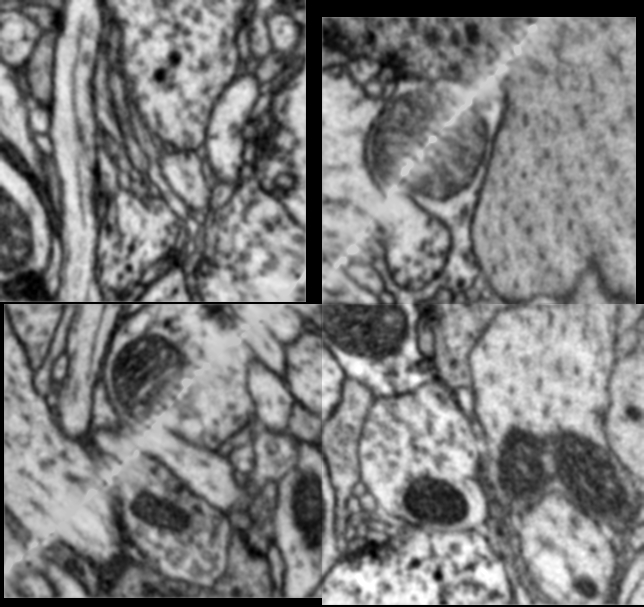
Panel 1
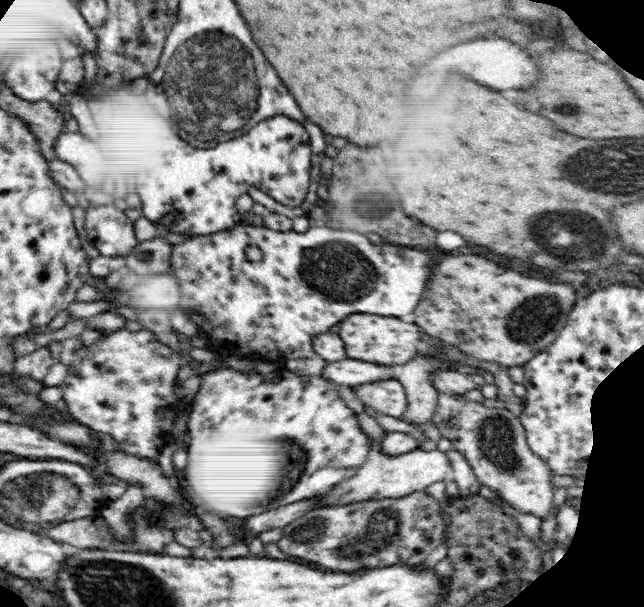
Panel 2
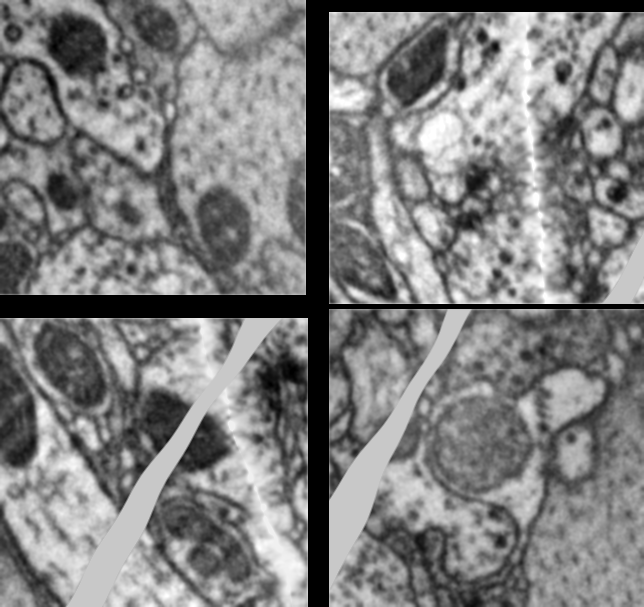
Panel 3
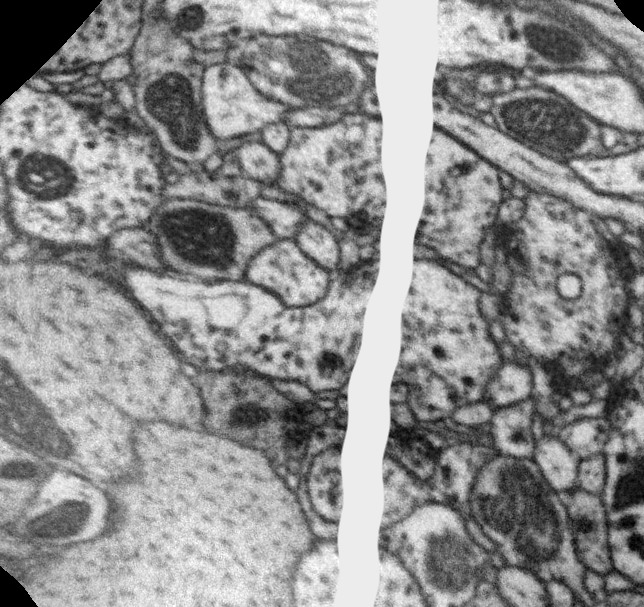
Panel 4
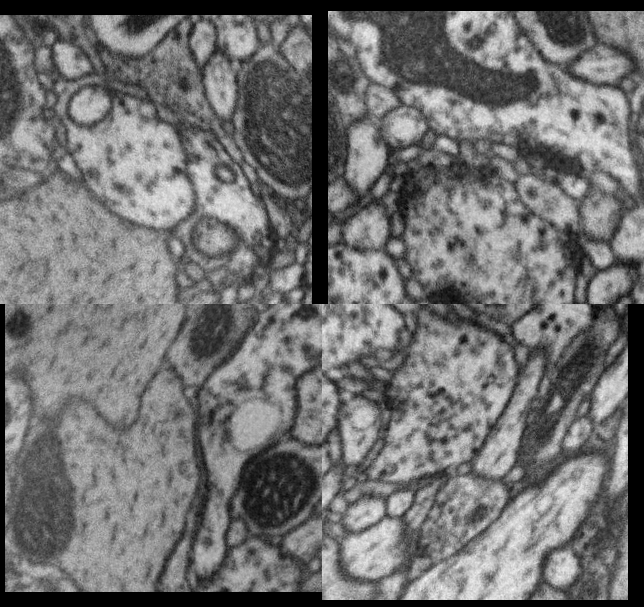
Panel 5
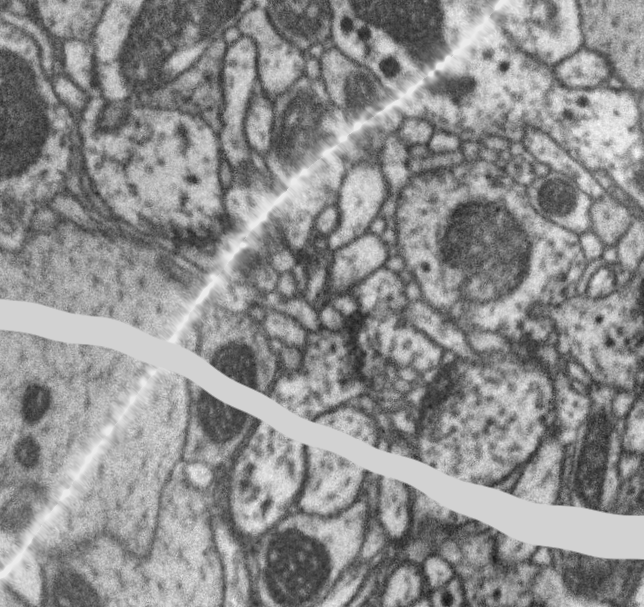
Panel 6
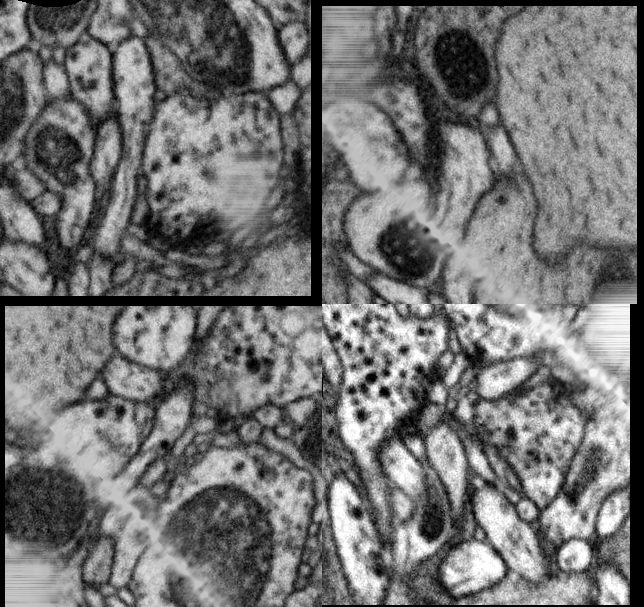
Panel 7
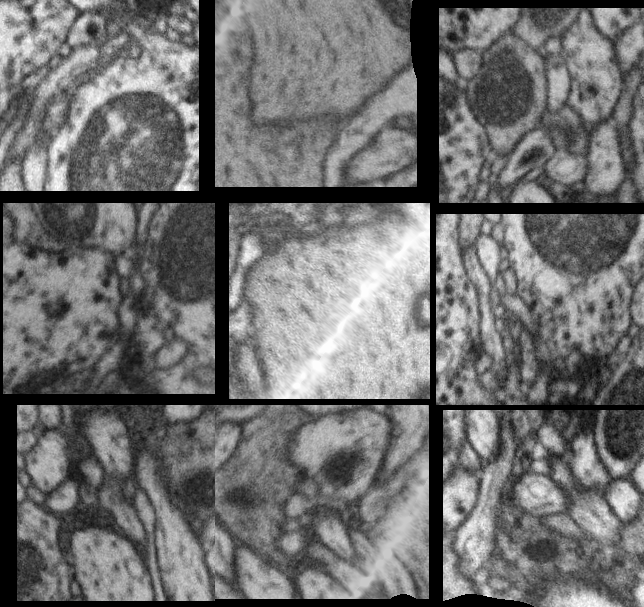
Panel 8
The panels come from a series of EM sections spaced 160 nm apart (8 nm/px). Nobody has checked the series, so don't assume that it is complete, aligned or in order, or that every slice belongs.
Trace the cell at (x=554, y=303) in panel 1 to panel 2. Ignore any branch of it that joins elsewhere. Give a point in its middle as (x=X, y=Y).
(x=497, y=63)

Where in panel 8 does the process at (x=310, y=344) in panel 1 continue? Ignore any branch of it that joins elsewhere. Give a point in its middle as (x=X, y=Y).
(x=115, y=582)

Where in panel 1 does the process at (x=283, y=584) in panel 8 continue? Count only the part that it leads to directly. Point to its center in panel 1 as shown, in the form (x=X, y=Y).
(x=205, y=473)

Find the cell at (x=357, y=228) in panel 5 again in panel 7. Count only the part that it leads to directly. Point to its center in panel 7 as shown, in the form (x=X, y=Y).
(x=25, y=267)

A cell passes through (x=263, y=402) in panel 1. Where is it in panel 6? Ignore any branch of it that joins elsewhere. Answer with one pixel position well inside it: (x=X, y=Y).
(x=405, y=586)

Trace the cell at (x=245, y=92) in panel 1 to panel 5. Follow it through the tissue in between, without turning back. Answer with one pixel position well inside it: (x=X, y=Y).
(x=403, y=127)

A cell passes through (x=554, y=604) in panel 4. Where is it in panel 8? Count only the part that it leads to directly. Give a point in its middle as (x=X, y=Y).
(x=598, y=81)

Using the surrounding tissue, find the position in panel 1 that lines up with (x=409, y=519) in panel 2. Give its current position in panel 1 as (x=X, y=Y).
(x=203, y=537)

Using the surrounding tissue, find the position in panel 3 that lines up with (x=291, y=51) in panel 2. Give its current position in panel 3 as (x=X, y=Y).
(x=565, y=495)

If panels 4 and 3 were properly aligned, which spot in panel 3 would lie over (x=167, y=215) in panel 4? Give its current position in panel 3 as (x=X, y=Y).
(x=78, y=227)

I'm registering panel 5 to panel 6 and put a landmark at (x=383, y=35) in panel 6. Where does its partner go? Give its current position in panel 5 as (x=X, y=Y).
(x=377, y=27)

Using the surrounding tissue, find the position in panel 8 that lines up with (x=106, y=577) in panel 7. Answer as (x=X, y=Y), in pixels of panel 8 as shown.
(x=18, y=183)

